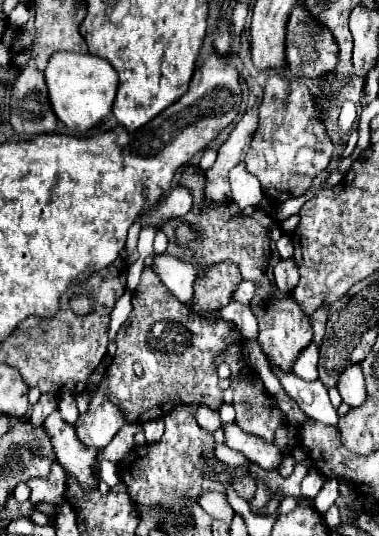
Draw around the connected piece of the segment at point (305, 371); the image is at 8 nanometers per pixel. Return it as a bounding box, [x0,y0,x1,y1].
[293,342,317,380]

